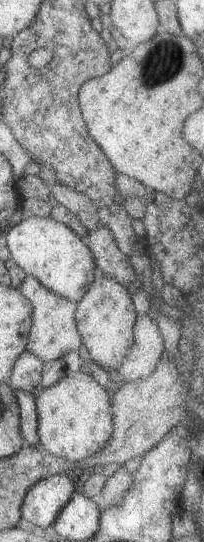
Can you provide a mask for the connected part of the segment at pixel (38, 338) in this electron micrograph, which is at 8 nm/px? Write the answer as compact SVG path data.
M25 275L16 290L24 295L32 305L31 327L25 350L37 356L43 362L52 362L63 357L67 352L77 351L81 344L75 323L76 303L57 295L54 291L48 290L38 279L32 275Z

